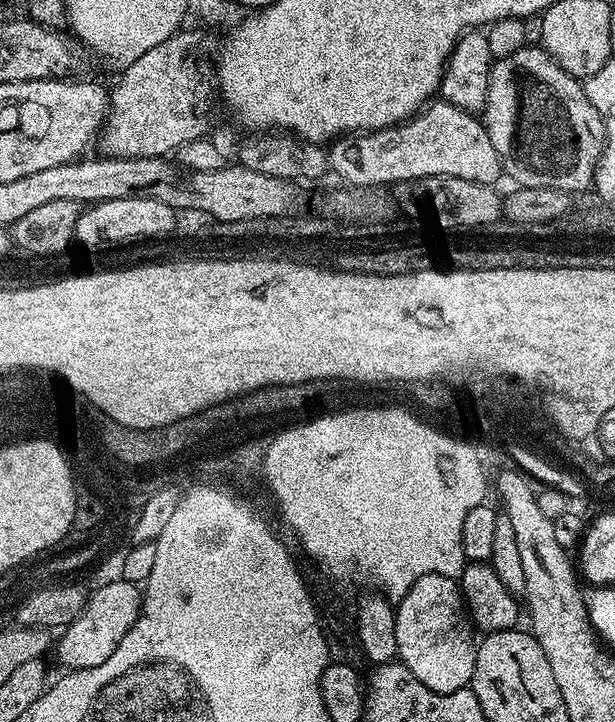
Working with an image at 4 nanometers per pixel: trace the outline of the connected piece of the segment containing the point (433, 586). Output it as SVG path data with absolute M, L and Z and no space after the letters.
M426 574L410 586L410 590L395 605L396 609L396 650L399 663L404 664L426 686L435 692L457 692L469 687L476 665L477 637L466 611L464 597L461 596L459 583L451 576Z

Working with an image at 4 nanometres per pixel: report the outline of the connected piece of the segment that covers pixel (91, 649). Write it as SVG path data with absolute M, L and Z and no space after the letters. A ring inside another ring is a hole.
M115 578L109 584L104 584L95 593L89 595L82 614L74 623L68 625L59 633L60 641L55 641L54 652L68 670L78 668L93 668L102 666L106 658L110 658L112 649L126 638L130 626L134 626L136 619L140 617L142 607L142 592L137 585L128 583L123 578Z

